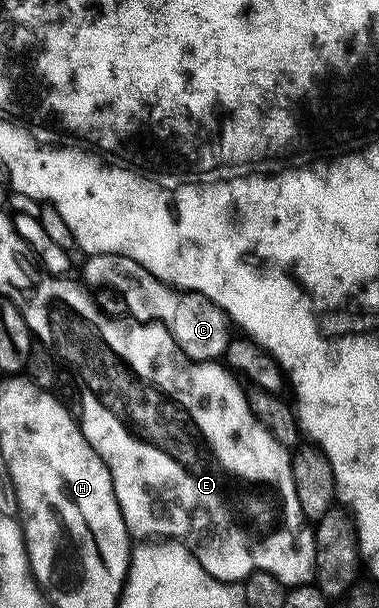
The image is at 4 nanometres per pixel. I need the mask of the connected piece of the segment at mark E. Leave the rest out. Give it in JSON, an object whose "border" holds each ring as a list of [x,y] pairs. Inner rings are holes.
{"border":[[[54,281],[48,297],[57,303],[51,306],[51,335],[52,345],[56,353],[77,373],[77,378],[82,382],[81,386],[81,410],[85,414],[102,414],[105,417],[105,431],[101,434],[101,426],[97,422],[81,422],[81,430],[85,433],[85,439],[91,444],[91,448],[97,450],[97,455],[107,464],[111,472],[111,480],[115,488],[117,503],[121,509],[121,515],[125,521],[130,535],[145,540],[150,536],[160,536],[165,540],[176,540],[184,542],[189,548],[190,554],[195,555],[199,564],[212,578],[230,584],[240,583],[257,570],[267,572],[275,576],[286,586],[303,586],[312,583],[317,568],[317,539],[314,531],[309,530],[307,519],[299,502],[299,492],[295,492],[295,476],[293,475],[293,459],[290,447],[283,445],[275,438],[260,420],[258,420],[249,407],[249,395],[246,387],[235,377],[234,371],[226,368],[220,361],[210,360],[208,362],[197,362],[189,358],[181,350],[180,344],[171,336],[171,332],[160,322],[140,322],[128,320],[124,322],[121,318],[108,318],[99,307],[93,303],[93,298],[88,289],[80,281],[65,282]],[[153,386],[162,390],[169,398],[157,398],[153,402]]]}

